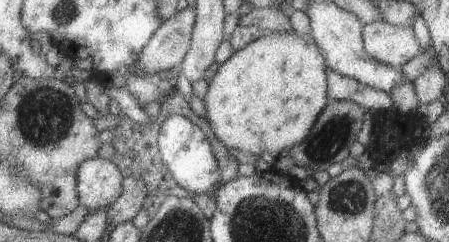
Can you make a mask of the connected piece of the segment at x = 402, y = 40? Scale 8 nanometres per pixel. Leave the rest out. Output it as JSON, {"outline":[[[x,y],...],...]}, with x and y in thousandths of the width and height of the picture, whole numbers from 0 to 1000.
{"outline":[[[857,87],[817,95],[806,120],[813,211],[857,269],[891,281],[929,236],[940,186],[915,103],[880,103]]]}

